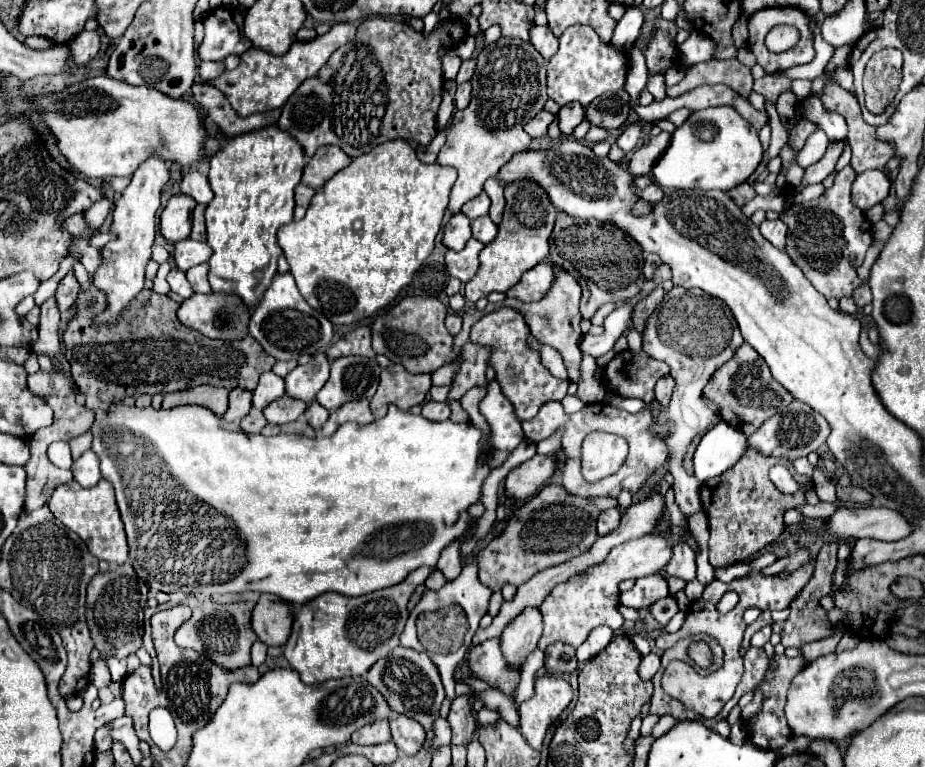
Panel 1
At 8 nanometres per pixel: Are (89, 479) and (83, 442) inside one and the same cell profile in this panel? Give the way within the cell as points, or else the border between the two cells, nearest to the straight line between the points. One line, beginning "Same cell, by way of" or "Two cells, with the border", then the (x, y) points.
Two cells, with the border (74, 461), (78, 460), (81, 457), (81, 454), (83, 454), (83, 452), (86, 452), (87, 450), (91, 449)

